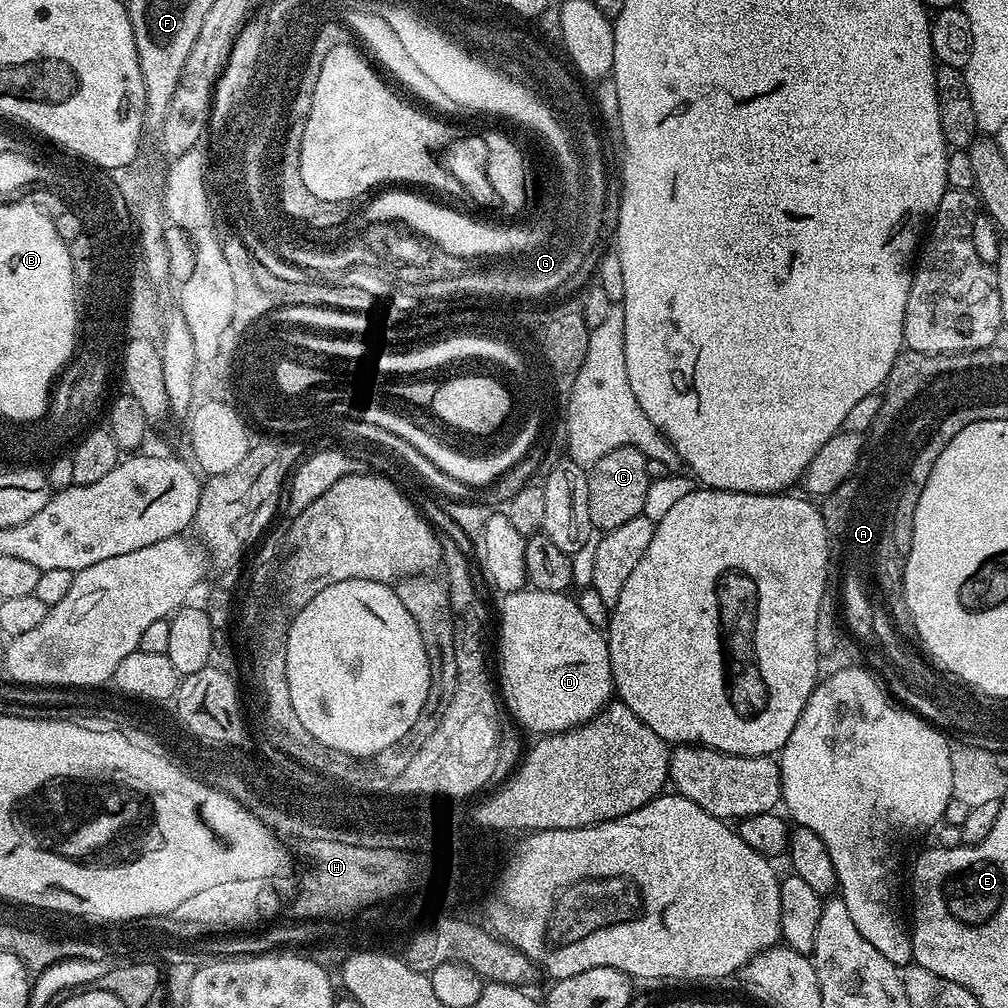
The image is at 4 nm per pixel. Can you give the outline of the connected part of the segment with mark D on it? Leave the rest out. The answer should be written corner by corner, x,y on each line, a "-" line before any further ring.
521,590
507,593
501,600
504,601
500,604
500,680
498,676
498,693
508,715
521,729
529,728
530,731
536,732
535,734
565,732
592,720
614,696
607,635
601,629
596,628
592,622
587,621
582,615
582,610
576,605
575,599
563,592

